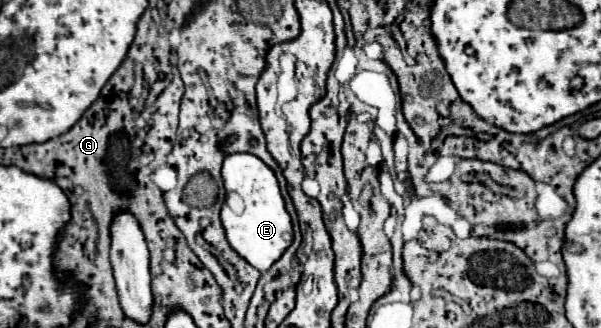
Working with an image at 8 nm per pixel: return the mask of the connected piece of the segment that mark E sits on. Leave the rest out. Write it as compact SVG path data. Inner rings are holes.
M253 154L225 156L221 176L223 176L223 186L225 186L221 222L225 228L227 242L253 268L257 268L259 272L265 272L283 254L283 250L293 242L291 216L285 210L285 202L279 192L277 178L273 170L267 168Z

